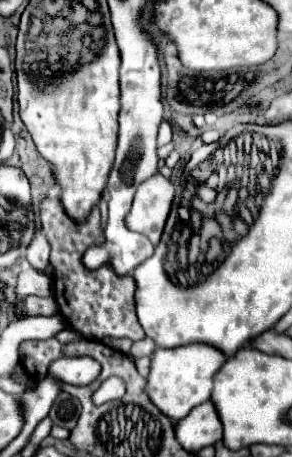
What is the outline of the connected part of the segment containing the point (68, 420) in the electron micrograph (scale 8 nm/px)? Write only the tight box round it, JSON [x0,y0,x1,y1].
[49,393,81,429]

